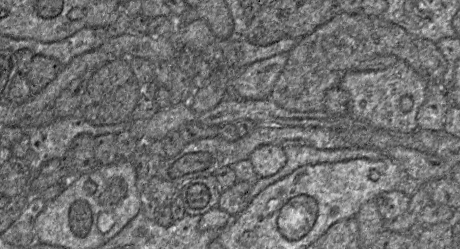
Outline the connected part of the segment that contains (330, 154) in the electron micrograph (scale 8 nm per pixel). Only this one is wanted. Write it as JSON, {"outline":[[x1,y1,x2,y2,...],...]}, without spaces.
{"outline":[[285,146,287,161,285,165,274,175,258,177,253,184,252,191,262,187,264,190,269,185,291,174,299,166,319,163,335,163,351,159,384,160,389,156,386,153,371,148,349,147,339,149,318,149,311,146]]}

